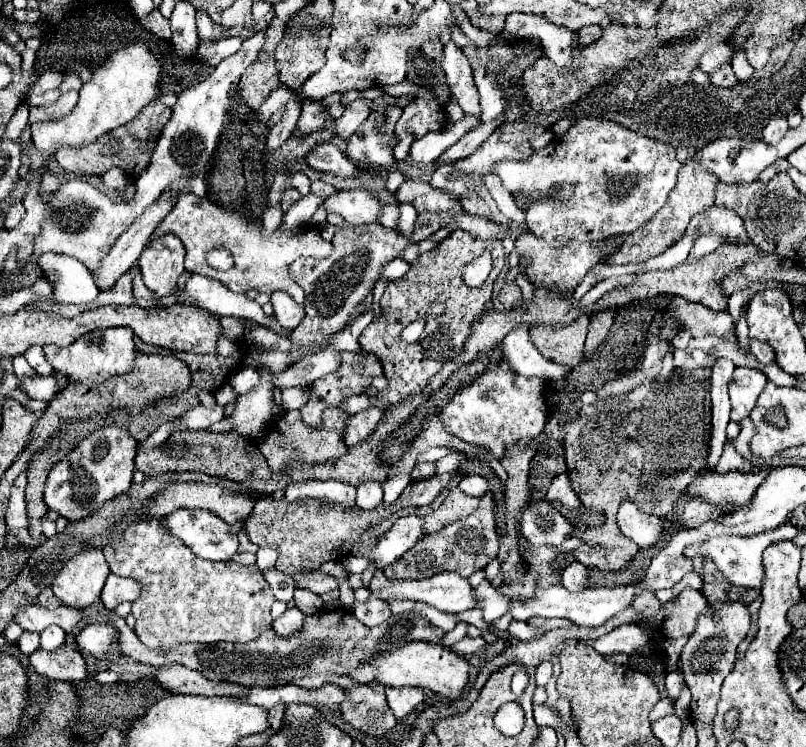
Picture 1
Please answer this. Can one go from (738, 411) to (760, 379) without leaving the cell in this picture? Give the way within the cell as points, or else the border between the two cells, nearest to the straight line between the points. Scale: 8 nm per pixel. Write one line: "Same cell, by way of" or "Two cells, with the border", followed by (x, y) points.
Same cell, by way of (740, 407)

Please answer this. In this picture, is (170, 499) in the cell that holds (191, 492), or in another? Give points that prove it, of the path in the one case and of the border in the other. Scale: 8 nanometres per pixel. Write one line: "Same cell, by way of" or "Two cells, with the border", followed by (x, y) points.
Same cell, by way of (181, 495)

